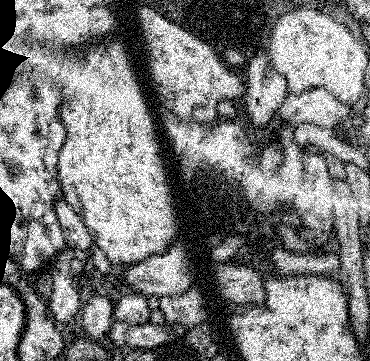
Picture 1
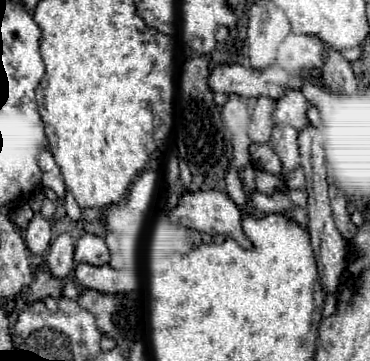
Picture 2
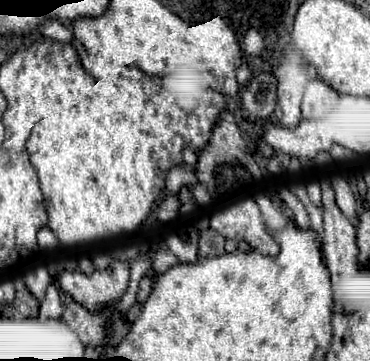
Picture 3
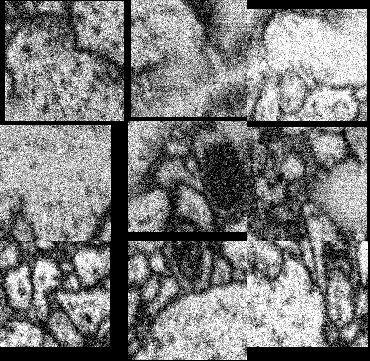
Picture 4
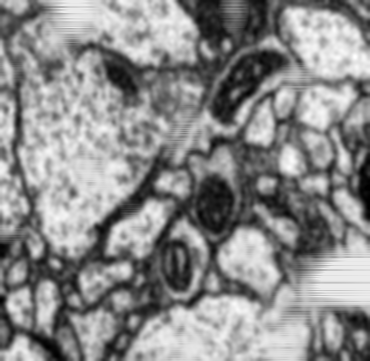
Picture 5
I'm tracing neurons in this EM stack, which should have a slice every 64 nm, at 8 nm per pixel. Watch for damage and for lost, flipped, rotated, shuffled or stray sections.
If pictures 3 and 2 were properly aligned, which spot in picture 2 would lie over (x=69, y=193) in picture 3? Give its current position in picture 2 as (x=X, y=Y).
(x=75, y=135)

